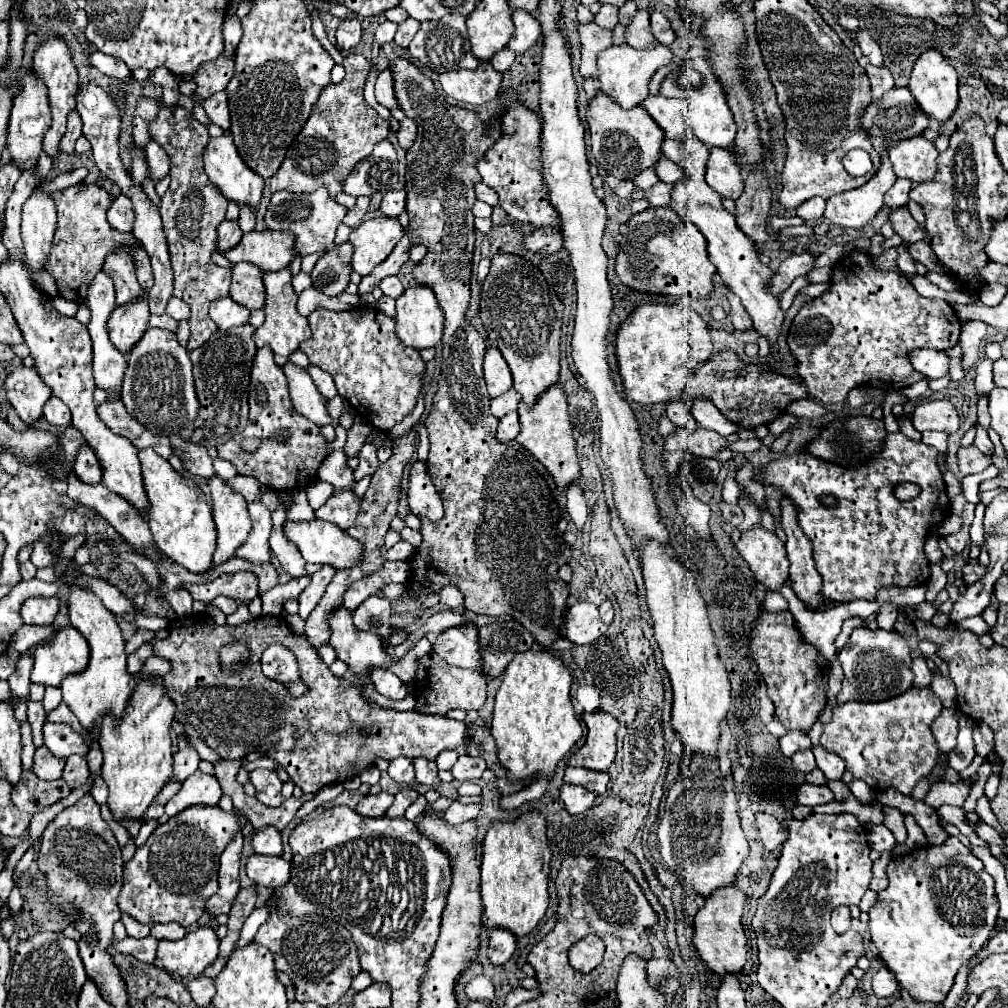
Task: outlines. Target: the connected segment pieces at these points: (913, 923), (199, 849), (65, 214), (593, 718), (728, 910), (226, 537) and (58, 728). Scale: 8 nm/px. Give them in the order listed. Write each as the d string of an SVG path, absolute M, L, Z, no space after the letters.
M948 837L946 843L934 847L918 847L900 859L888 863L888 887L878 893L876 905L870 907L870 933L878 947L880 959L896 975L902 989L918 1001L944 1001L958 969L988 941L998 919L998 897L994 877L984 869L984 863L960 843L958 837Z
M194 805L178 813L178 817L170 817L164 825L158 825L148 841L136 849L136 855L124 867L124 885L118 897L118 905L122 911L138 919L140 923L152 925L162 921L176 921L184 927L198 921L204 913L204 903L210 895L218 891L218 857L226 849L226 845L240 831L240 821L236 813L226 813L218 805Z
M78 185L74 189L54 191L50 193L50 199L56 205L58 225L50 249L50 259L46 263L46 271L56 279L58 293L64 299L84 303L90 281L94 281L98 269L104 263L104 257L118 245L130 245L136 239L131 232L118 233L116 229L110 229L110 223L106 221L106 209L110 207L112 197L100 185Z
M596 711L596 713L584 713L584 723L588 727L586 743L574 755L570 755L568 765L608 771L616 755L618 721L606 711Z
M728 885L722 889L714 889L710 897L706 897L704 907L696 913L696 931L694 931L694 945L700 957L708 963L708 967L718 973L740 973L746 965L746 935L742 927L744 907L748 905L750 897L738 885Z
M212 477L208 481L208 487L210 487L210 493L212 493L212 515L214 515L214 523L216 523L216 531L218 531L218 547L216 547L216 553L214 553L214 563L222 565L236 555L238 547L242 547L246 543L252 525L250 525L250 519L248 519L246 499L240 493L226 487L220 477Z
M44 723L44 745L52 751L54 757L60 759L68 759L70 755L86 757L90 745L96 741L96 731L96 725L94 729L86 729L88 739L84 739L68 723Z

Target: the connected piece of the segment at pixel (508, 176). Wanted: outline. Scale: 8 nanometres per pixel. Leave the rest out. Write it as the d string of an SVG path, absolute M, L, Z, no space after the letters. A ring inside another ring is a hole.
M512 105L512 109L508 113L502 115L502 139L496 141L484 155L484 159L478 161L478 171L482 175L482 181L492 187L498 195L500 195L500 207L514 219L518 221L526 221L532 219L530 223L536 227L558 227L556 221L556 213L554 209L550 209L550 201L546 201L546 193L542 193L542 161L538 161L538 145L540 145L540 133L542 129L538 129L538 117L536 113L530 113L528 109L524 109L522 105Z

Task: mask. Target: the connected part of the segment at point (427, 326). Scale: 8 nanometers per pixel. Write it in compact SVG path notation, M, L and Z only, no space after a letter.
M408 287L396 299L396 335L414 349L436 347L442 339L444 313L428 287Z

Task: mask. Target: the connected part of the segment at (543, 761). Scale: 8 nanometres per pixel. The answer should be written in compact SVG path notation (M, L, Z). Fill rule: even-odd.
M524 651L506 665L502 685L496 693L492 735L498 745L498 759L508 769L508 779L526 779L532 773L552 777L558 761L570 753L582 737L570 699L572 675L566 665L548 651Z

